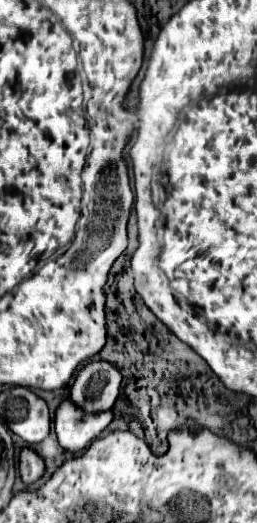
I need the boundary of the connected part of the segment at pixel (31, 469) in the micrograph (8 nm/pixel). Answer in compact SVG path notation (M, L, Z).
M22 450L20 452L20 478L22 482L34 484L36 480L40 480L44 476L44 460L32 452L32 450Z

